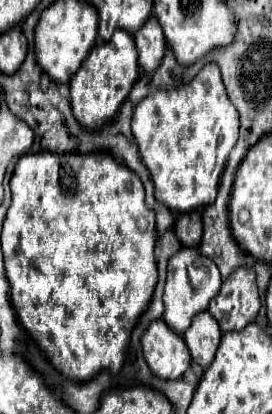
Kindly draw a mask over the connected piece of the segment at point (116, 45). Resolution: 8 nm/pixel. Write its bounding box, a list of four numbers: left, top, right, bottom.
[71,30,139,128]

